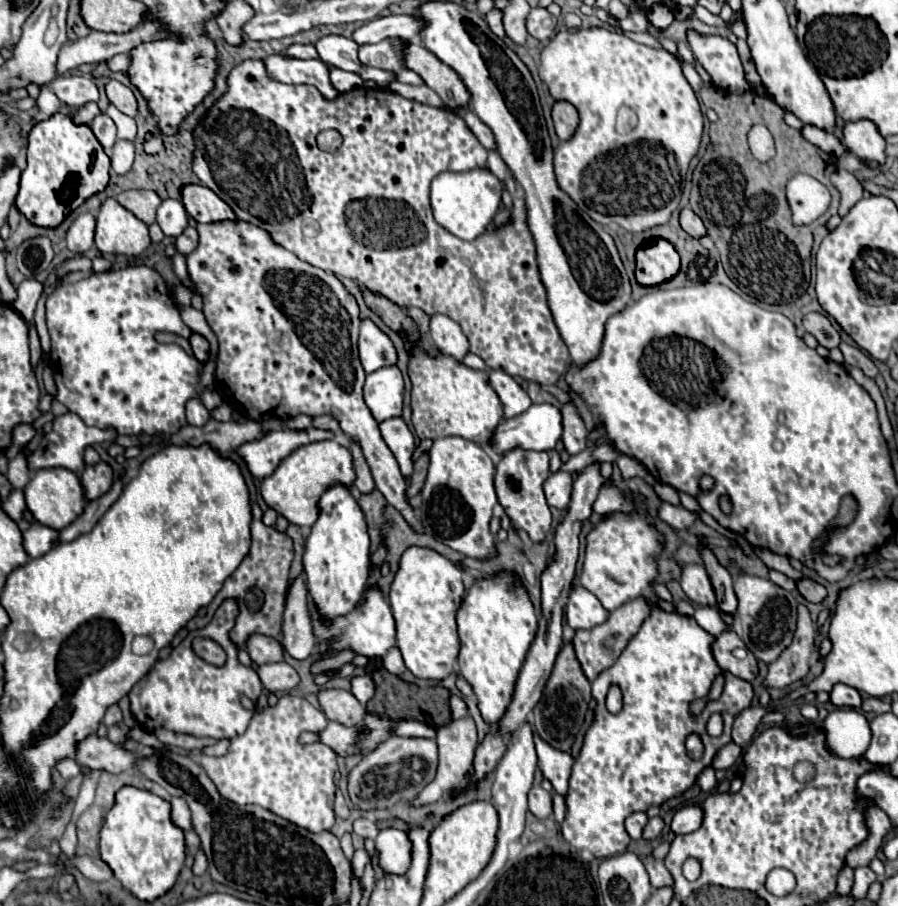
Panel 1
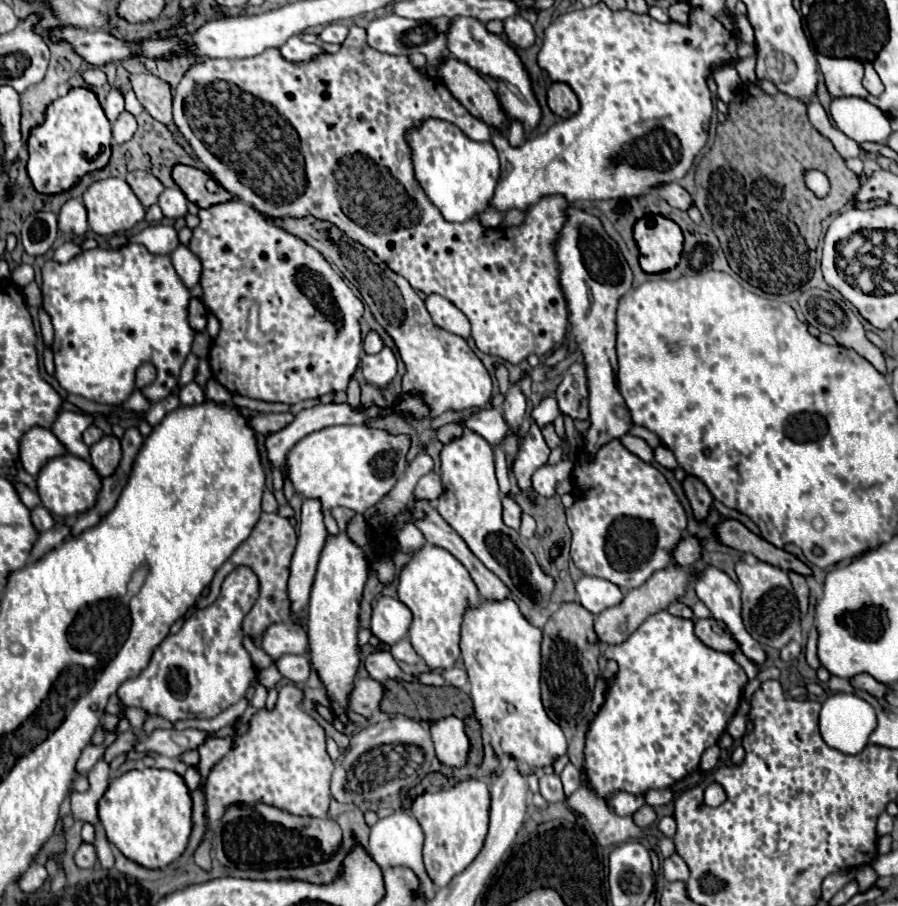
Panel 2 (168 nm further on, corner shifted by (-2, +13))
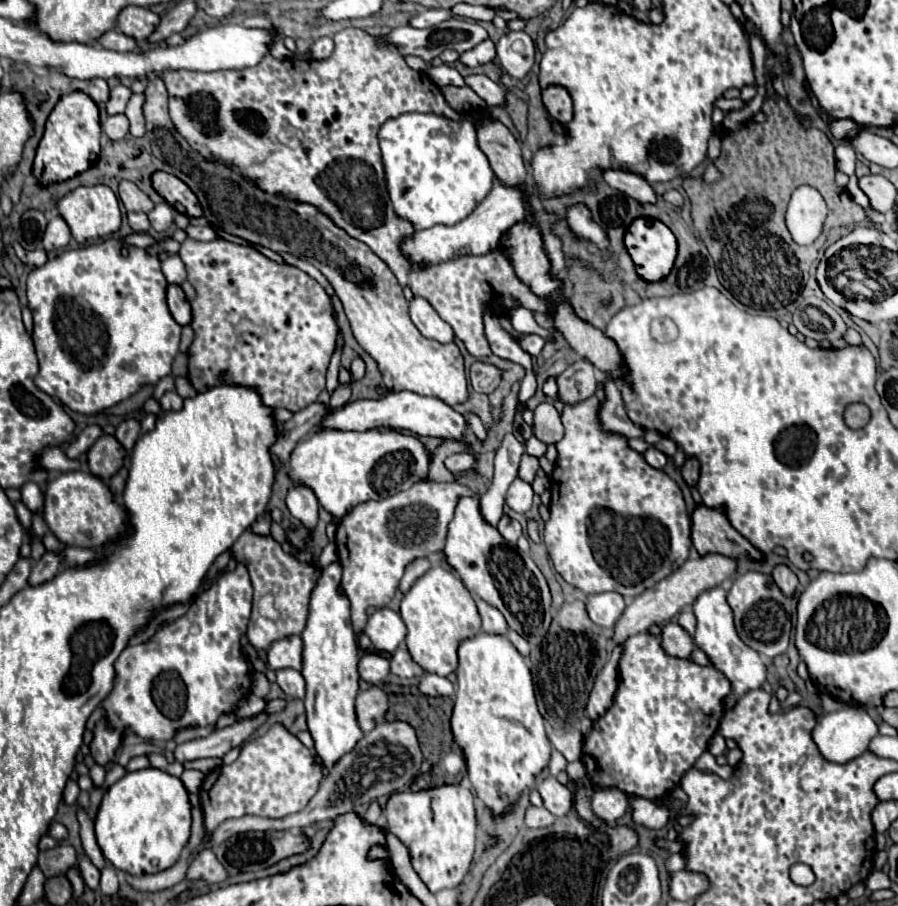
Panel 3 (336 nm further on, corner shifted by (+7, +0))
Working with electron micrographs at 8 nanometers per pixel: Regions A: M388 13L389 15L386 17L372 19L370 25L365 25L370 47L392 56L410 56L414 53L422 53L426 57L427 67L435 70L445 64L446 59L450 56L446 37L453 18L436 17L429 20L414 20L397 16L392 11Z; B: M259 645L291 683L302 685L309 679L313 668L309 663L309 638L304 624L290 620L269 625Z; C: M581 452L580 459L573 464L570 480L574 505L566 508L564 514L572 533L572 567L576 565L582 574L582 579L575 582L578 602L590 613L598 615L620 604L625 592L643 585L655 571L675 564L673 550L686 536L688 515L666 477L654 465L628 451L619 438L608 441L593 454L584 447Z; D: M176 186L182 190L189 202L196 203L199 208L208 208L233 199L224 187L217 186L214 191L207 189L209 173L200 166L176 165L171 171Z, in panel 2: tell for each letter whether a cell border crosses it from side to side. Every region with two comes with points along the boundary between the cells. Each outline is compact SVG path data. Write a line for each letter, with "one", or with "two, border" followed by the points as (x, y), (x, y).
A: one
B: two, border (307, 655), (287, 653), (282, 654), (274, 661)
C: two, border (582, 574), (585, 573), (610, 580), (624, 592)
D: one

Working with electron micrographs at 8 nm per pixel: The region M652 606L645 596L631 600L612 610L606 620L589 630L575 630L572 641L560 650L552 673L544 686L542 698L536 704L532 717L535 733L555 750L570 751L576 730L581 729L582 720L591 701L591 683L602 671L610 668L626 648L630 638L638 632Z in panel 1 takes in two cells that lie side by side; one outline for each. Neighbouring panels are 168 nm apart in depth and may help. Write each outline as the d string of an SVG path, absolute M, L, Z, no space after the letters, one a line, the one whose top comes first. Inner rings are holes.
M641 596L627 604L623 604L616 610L612 610L602 624L598 624L598 626L594 626L594 628L589 630L575 630L576 634L574 634L574 638L572 638L570 643L572 643L576 659L582 667L582 672L584 672L590 683L602 671L616 663L618 656L628 645L630 638L638 632L644 620L650 615L651 609L652 606L647 603L645 596Z
M568 643L560 650L552 673L544 686L542 698L536 704L532 717L535 733L555 750L570 751L576 730L581 729L582 720L591 701L591 683L587 680L582 667L576 659L572 643Z

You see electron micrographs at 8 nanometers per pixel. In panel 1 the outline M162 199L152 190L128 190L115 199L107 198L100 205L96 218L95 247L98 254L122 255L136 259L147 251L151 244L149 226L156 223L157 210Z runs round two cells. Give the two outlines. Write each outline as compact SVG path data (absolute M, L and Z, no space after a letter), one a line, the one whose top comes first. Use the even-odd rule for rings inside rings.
M128 190L118 194L115 199L148 227L156 223L157 210L162 199L152 190Z
M107 198L96 218L95 247L98 254L122 255L136 259L151 244L149 227L123 208L116 199Z

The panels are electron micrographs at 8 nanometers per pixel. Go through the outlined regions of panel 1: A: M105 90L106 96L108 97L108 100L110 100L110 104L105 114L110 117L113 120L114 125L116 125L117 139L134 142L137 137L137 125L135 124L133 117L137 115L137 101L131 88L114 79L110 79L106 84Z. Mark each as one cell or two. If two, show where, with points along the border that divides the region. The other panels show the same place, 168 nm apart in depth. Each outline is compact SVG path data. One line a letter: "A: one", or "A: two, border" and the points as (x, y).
A: two, border (110, 104), (112, 103), (122, 112), (132, 117)

